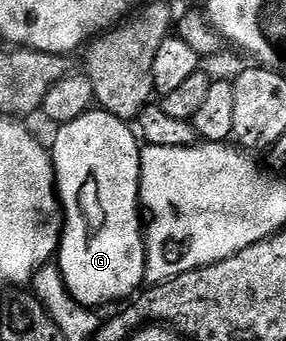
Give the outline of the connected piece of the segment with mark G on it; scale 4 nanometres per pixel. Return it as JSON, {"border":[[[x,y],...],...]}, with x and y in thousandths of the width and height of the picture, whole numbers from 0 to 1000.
{"border":[[[318,323],[252,358],[213,367],[199,378],[182,419],[182,466],[189,475],[189,510],[196,519],[196,560],[203,589],[217,598],[217,642],[224,648],[224,689],[213,718],[196,742],[196,771],[206,798],[217,801],[224,827],[238,839],[238,862],[266,874],[301,903],[339,906],[343,891],[385,891],[395,880],[437,883],[465,871],[500,842],[510,815],[510,710],[503,701],[503,633],[490,619],[490,499],[497,496],[497,434],[472,378],[444,355],[406,346],[367,323]]]}

